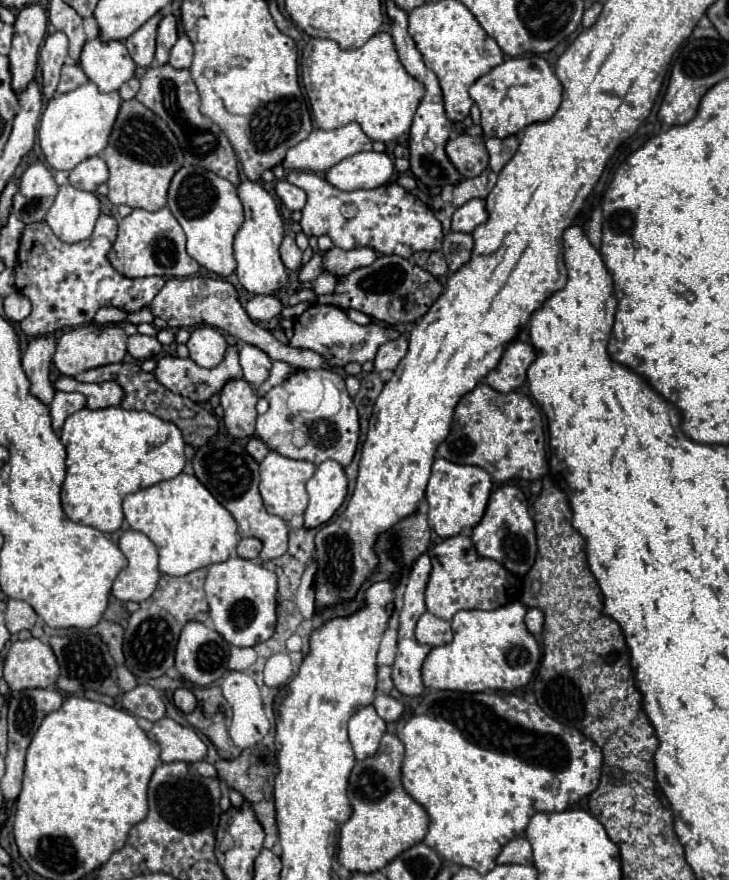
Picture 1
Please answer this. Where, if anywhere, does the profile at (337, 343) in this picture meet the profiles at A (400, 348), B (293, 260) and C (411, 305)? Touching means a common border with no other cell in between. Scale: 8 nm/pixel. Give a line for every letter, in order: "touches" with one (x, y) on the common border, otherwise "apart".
A: touches (385, 342)
B: apart
C: touches (320, 304)

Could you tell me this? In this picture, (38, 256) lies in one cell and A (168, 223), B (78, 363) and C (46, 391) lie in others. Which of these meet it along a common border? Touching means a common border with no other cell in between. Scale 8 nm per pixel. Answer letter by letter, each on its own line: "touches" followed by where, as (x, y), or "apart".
A: touches (117, 270)
B: touches (76, 326)
C: touches (41, 334)

